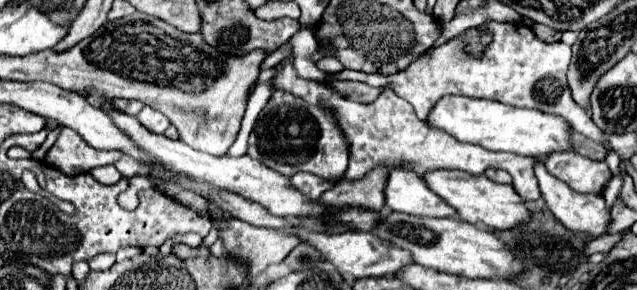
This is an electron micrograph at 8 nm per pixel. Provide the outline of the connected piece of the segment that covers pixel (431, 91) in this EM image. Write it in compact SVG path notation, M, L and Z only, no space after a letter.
M487 22L485 28L493 34L493 42L487 46L483 58L473 58L465 52L463 40L453 38L439 48L431 48L425 56L411 62L407 70L395 74L365 74L343 70L337 74L339 80L359 80L375 88L391 86L397 96L405 98L413 108L419 120L427 120L427 112L435 106L435 100L443 96L471 96L471 98L495 98L505 104L537 108L541 112L563 116L571 120L571 126L587 138L597 142L605 140L605 134L593 124L593 120L585 114L585 110L575 104L571 98L571 90L567 86L567 66L571 60L571 48L563 42L547 44L541 42L533 30L525 24L501 24Z

